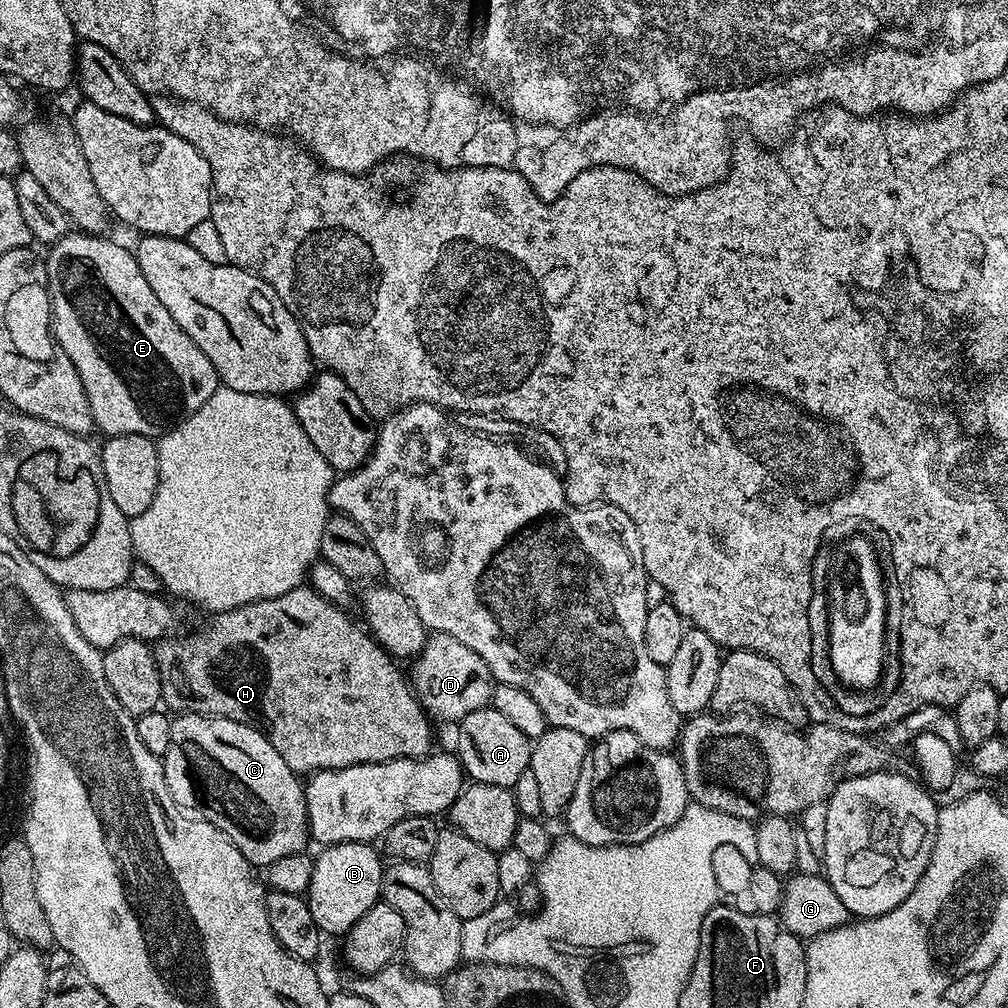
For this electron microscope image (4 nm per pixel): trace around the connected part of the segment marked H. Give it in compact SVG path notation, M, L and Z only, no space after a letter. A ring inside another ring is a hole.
M301 586L286 594L278 594L278 598L259 600L241 608L217 612L201 632L188 632L185 636L173 635L171 638L159 641L155 645L154 655L160 675L160 695L163 703L169 704L167 707L176 714L197 712L251 724L252 727L260 729L267 736L274 746L274 750L278 750L278 754L282 754L286 766L290 766L290 770L294 770L298 774L349 768L359 764L381 764L387 760L419 760L429 755L434 748L432 728L428 725L430 717L421 706L411 683L406 679L405 673L404 676L400 673L400 668L396 665L399 663L385 652L383 646L376 643L359 623L356 625L344 612L347 611L341 605L332 604L326 598L322 598L322 594L318 594L312 587Z

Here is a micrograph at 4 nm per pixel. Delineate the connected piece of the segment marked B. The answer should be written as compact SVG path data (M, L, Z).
M346 841L345 844L329 844L319 849L320 856L314 859L314 876L306 899L314 922L318 922L321 933L337 938L343 937L381 899L380 887L384 877L385 865L380 864L380 856L371 843Z

